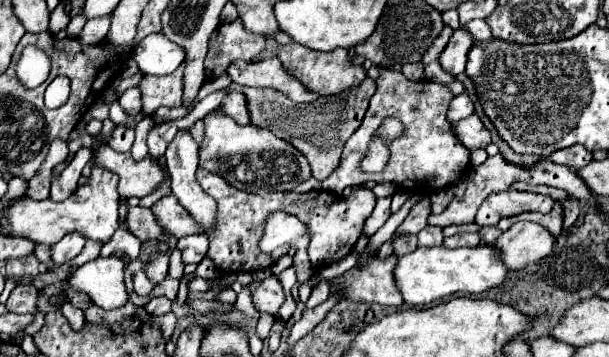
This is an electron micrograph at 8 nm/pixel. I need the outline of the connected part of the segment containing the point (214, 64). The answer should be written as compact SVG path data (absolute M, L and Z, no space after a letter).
M240 18L230 24L220 24L210 38L210 50L206 56L206 80L214 80L226 74L226 68L234 60L254 60L264 50L266 38L262 34L248 32Z

